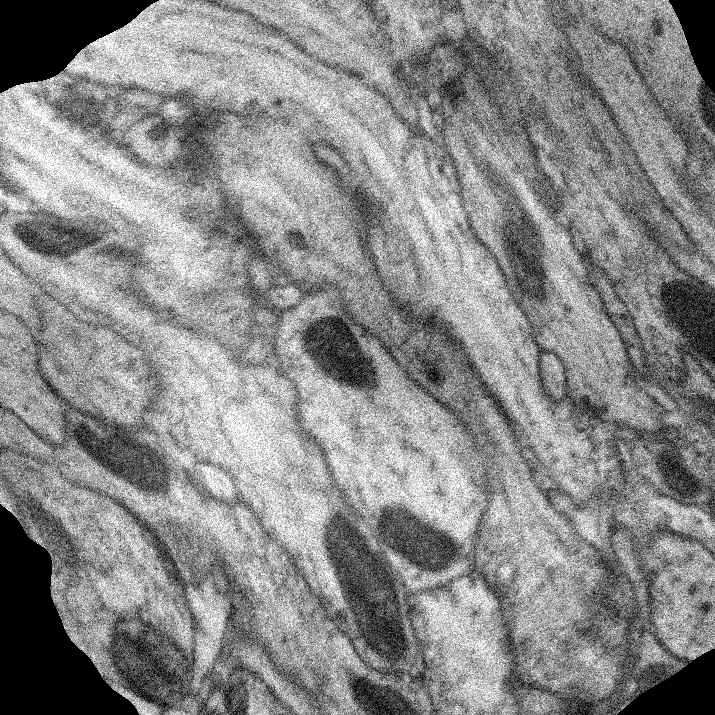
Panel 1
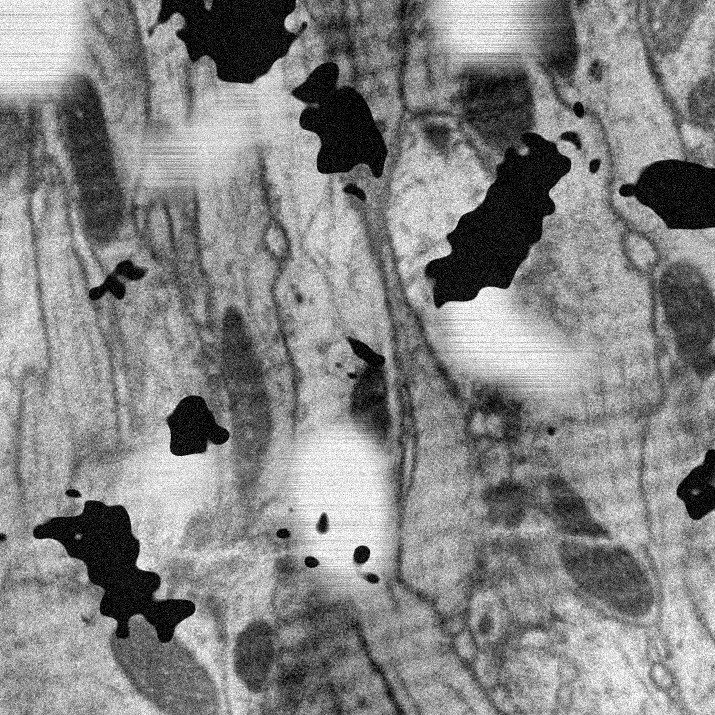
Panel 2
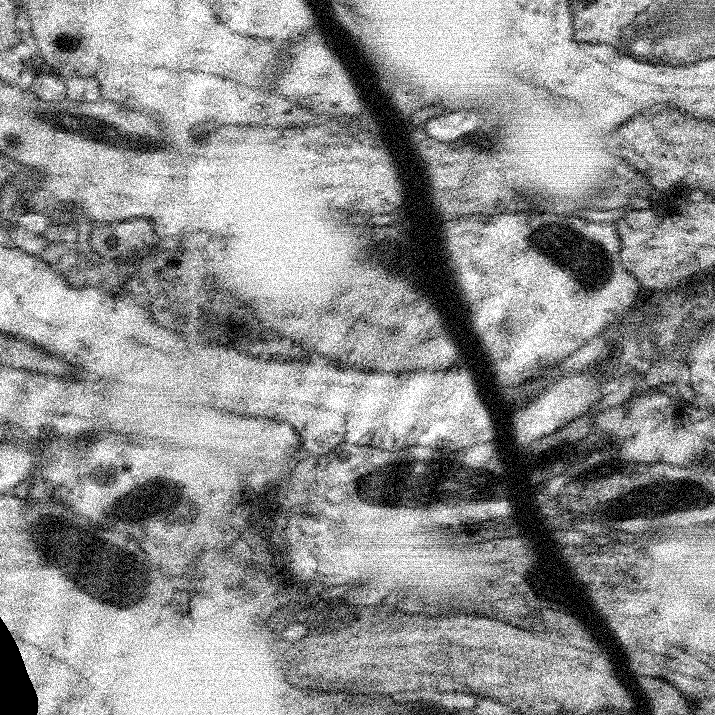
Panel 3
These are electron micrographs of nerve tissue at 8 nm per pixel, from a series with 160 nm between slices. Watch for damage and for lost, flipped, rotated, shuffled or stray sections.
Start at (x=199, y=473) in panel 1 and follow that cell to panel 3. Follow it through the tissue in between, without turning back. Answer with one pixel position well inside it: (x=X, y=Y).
(x=450, y=127)

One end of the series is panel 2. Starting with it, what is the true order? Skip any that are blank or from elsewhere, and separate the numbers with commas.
2, 1, 3

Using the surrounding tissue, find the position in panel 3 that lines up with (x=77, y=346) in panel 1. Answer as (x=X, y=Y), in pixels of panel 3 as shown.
(x=283, y=64)

